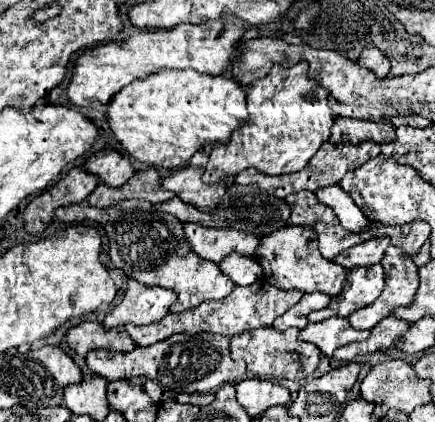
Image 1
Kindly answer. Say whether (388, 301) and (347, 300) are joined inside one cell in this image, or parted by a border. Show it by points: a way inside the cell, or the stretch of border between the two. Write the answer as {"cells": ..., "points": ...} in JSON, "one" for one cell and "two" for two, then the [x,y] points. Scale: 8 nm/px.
{"cells":"two","points":[[348,318],[358,309],[372,305],[382,294],[385,287],[385,271],[384,266],[380,262]]}

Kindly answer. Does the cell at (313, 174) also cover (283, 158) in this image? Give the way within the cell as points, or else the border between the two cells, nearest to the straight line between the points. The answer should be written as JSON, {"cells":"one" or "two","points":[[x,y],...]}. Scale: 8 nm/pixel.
{"cells":"two","points":[[259,171],[267,176],[284,176],[298,173],[298,171],[308,167],[310,161],[316,156],[318,149],[321,147]]}

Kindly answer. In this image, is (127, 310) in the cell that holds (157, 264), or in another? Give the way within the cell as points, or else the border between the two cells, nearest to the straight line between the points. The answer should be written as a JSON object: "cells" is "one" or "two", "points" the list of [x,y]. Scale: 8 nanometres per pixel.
{"cells":"two","points":[[128,278],[135,279],[142,285],[150,287],[160,286],[161,288],[176,292],[177,301],[173,302],[170,312]]}

